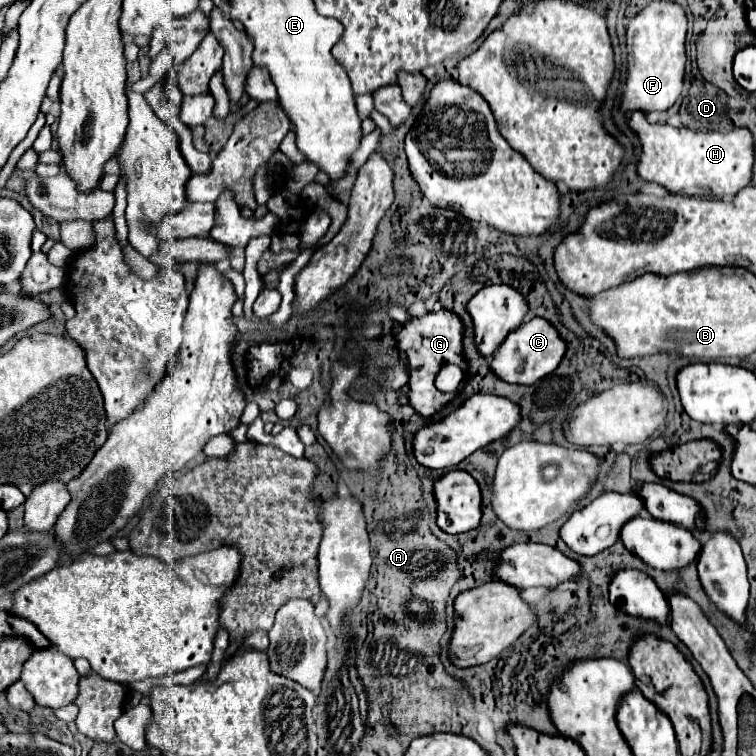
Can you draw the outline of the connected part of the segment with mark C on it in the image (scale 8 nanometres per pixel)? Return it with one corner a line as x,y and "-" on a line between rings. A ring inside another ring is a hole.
533,317
531,321
523,323
519,329
511,331
511,335
503,341
499,351
493,355
491,369
507,383
519,383
519,385
533,385
541,377
553,373
557,365
561,363
563,355
567,351
567,341
559,335
559,331
543,317
-
519,359
525,359
525,369
519,371

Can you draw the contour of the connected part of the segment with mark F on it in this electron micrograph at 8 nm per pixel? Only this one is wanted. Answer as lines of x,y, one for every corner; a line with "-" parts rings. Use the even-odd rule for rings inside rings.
653,1
649,3
627,27
627,85
623,89
623,109
635,111
641,109
645,113
651,111
667,111
675,105
675,101
683,93
685,83
685,63
687,63
687,51
685,51
685,37
687,37
687,15
683,7
675,1

